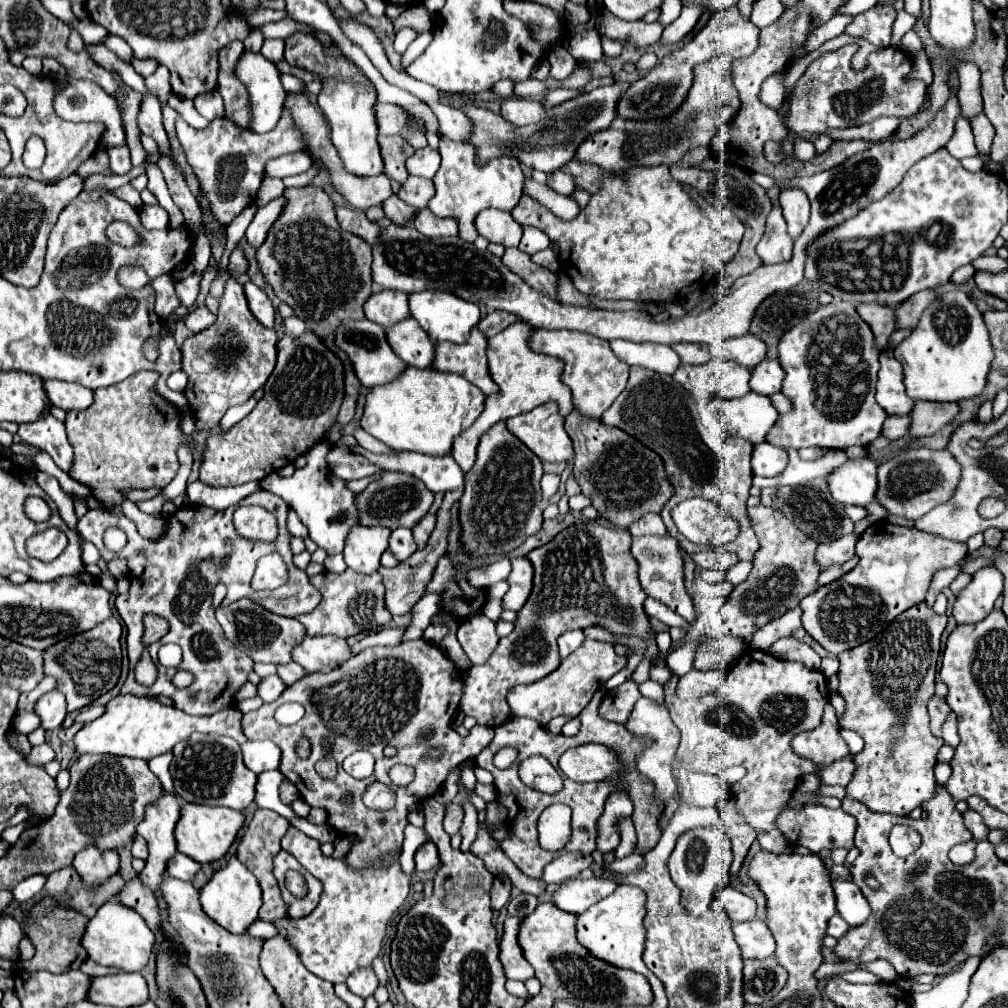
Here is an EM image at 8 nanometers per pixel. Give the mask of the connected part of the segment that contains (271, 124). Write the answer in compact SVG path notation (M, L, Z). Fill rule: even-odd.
M244 52L238 68L238 78L244 82L250 94L252 104L252 124L254 132L270 132L276 128L282 108L286 90L280 82L280 70L274 62L266 60L262 54Z

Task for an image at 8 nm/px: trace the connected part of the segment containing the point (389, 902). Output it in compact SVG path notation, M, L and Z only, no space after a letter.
M290 828L288 836L284 836L282 840L282 848L292 854L294 858L308 871L312 876L316 876L322 882L322 896L320 896L320 904L314 908L312 914L300 918L300 920L276 920L274 924L280 928L280 934L286 934L292 942L292 946L300 952L300 958L304 960L304 964L308 968L312 968L312 972L332 984L340 984L346 982L348 974L358 970L358 968L366 968L372 964L372 960L380 954L382 950L382 940L386 936L386 926L388 920L394 916L394 912L406 902L408 892L410 892L410 878L406 874L402 874L400 864L394 862L390 868L386 870L354 870L348 868L344 858L334 860L322 854L320 843L310 836L306 836L304 832L300 832L298 828Z

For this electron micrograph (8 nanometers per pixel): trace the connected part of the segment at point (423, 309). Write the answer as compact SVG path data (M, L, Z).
M428 290L428 292L414 292L408 296L412 318L418 320L418 324L428 332L428 336L434 342L452 342L452 344L464 344L470 336L470 330L480 322L480 308L478 304L460 300L458 296L450 292L440 290Z

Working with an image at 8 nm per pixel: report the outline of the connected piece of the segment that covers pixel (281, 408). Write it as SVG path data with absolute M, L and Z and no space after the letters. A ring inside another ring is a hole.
M304 332L302 336L286 334L278 342L278 362L264 386L264 398L258 400L256 408L232 430L210 436L206 442L204 462L200 466L200 480L208 486L238 486L250 480L262 480L278 468L294 462L294 458L306 454L316 442L326 438L330 426L336 424L338 410L344 400L344 364L334 352L330 352L324 340L314 332Z

